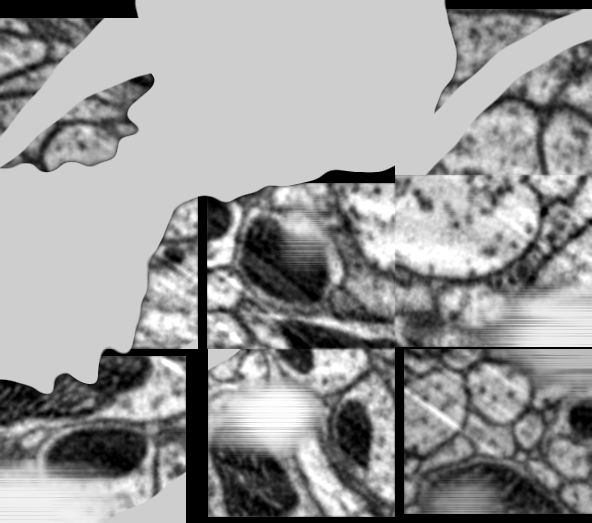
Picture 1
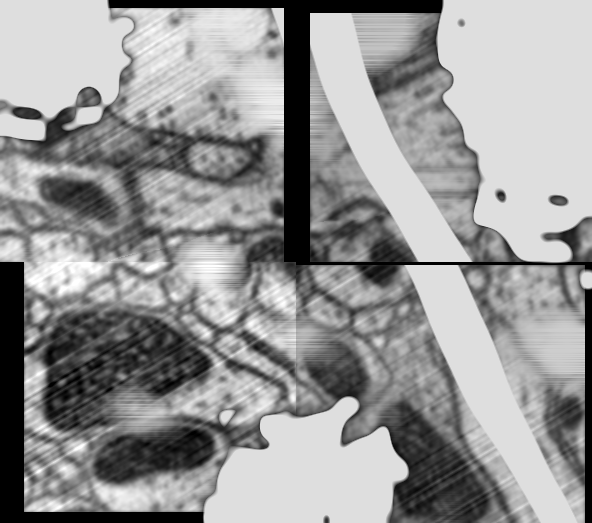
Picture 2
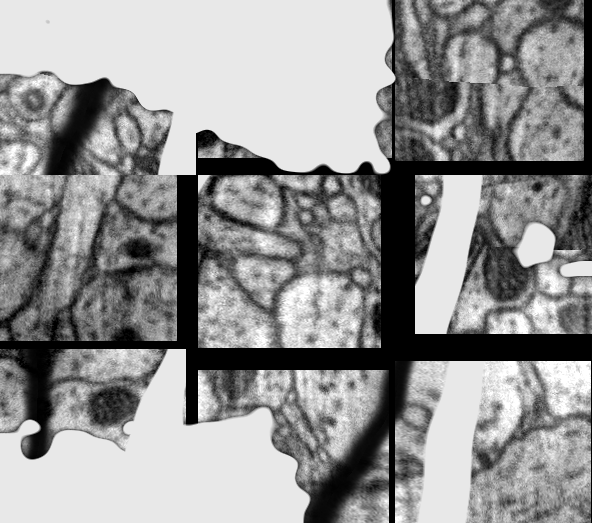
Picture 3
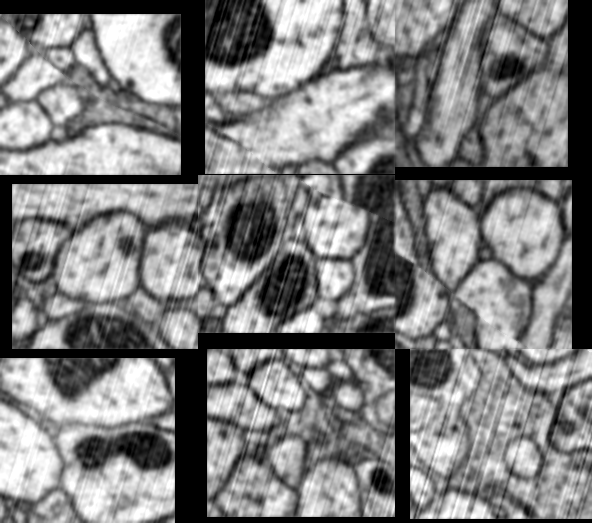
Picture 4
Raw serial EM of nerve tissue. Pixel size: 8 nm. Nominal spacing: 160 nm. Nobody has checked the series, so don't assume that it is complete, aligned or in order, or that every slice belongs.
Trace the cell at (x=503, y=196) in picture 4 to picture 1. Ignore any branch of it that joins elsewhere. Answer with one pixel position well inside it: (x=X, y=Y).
(x=578, y=154)

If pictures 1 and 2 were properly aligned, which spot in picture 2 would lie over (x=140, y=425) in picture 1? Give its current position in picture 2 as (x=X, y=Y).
(x=208, y=426)

